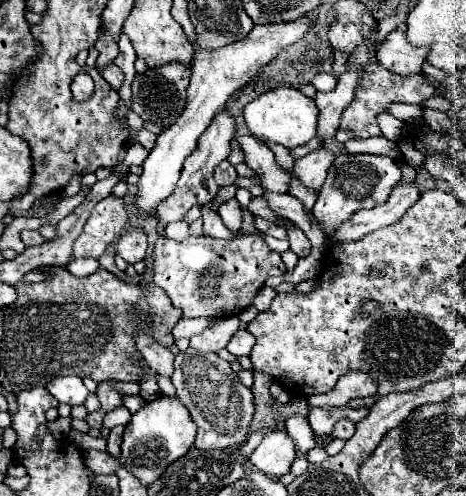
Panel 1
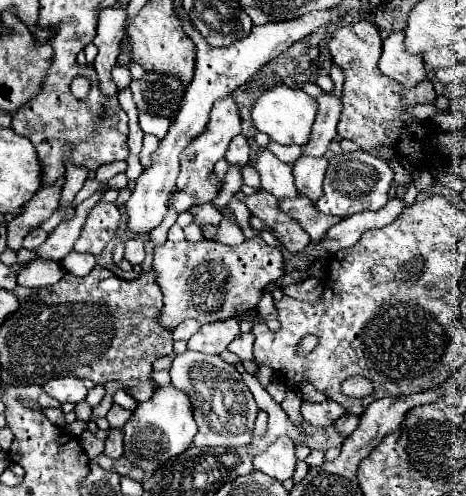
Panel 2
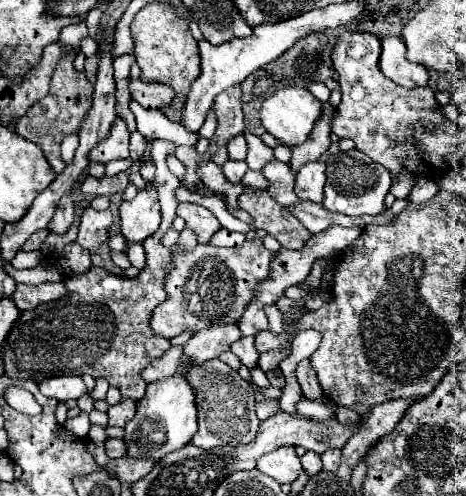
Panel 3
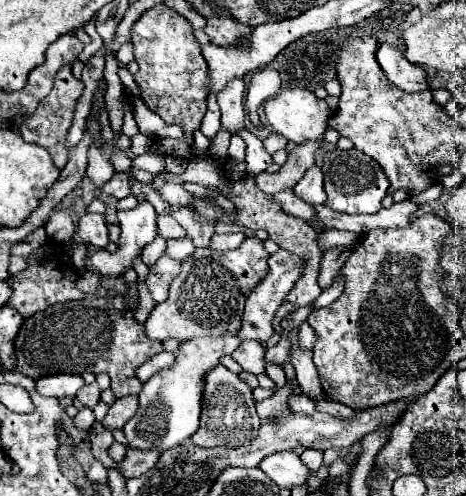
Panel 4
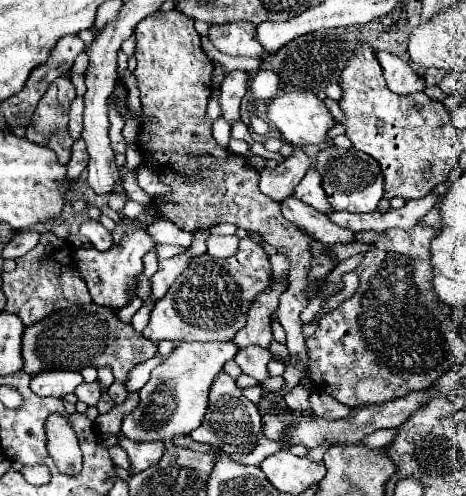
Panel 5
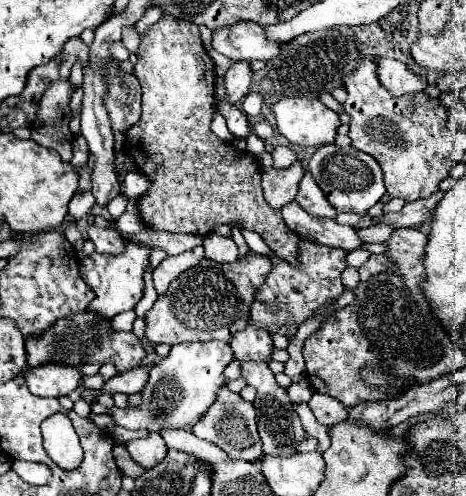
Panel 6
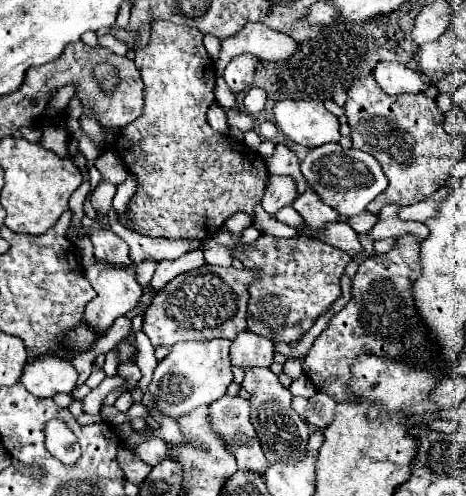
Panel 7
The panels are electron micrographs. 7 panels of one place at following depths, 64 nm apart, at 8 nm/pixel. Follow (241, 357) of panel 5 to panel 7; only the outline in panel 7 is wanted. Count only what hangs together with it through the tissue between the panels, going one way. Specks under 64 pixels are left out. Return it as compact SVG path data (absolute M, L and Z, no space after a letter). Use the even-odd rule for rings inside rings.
M246 368L242 388L246 388L252 394L250 398L252 424L256 428L256 436L260 438L260 444L268 462L300 460L300 456L304 456L306 452L306 442L308 442L310 432L304 420L292 410L290 406L292 394L288 392L288 388L280 384L278 376L270 368Z

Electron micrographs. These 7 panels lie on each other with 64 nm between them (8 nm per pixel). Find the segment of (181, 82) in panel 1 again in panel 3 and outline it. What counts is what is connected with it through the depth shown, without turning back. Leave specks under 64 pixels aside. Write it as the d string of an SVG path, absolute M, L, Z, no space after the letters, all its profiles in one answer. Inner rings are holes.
M130 80L130 94L144 108L162 110L172 104L176 92L168 84L160 82L144 82L144 80Z

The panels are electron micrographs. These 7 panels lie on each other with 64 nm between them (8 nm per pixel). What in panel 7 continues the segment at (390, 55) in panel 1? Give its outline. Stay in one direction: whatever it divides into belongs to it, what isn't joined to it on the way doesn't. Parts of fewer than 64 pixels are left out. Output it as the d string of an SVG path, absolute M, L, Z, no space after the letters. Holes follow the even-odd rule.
M378 62L374 68L374 78L390 96L418 94L430 86L428 76L418 76L418 72L406 68L400 62Z

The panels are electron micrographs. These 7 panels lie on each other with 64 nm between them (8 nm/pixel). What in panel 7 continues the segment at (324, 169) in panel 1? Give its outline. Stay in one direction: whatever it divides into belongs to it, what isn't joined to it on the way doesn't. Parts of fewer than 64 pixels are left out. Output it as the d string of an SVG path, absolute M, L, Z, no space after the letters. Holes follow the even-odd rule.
M312 184L306 186L306 192L300 194L294 204L292 204L302 216L304 220L308 220L308 224L312 224L314 228L322 228L324 224L332 222L332 220L338 220L338 212L330 206L326 206L320 196L314 192Z

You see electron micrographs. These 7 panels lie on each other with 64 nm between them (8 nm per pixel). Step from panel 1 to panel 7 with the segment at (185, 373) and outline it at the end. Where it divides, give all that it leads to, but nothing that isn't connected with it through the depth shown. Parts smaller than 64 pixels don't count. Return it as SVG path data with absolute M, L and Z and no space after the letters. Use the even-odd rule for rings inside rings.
M224 394L222 398L218 398L216 402L210 404L208 422L210 422L212 432L224 440L226 450L236 458L238 468L248 468L248 470L254 470L258 474L264 474L264 468L268 466L268 462L266 462L264 452L260 448L260 440L256 436L256 430L250 422L250 404L248 404L248 400L244 400L240 396Z

